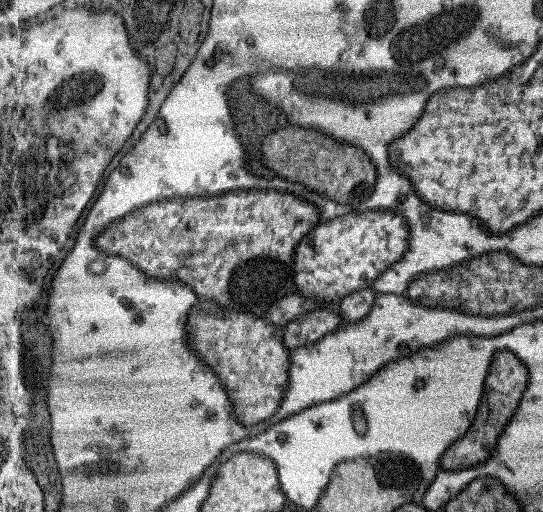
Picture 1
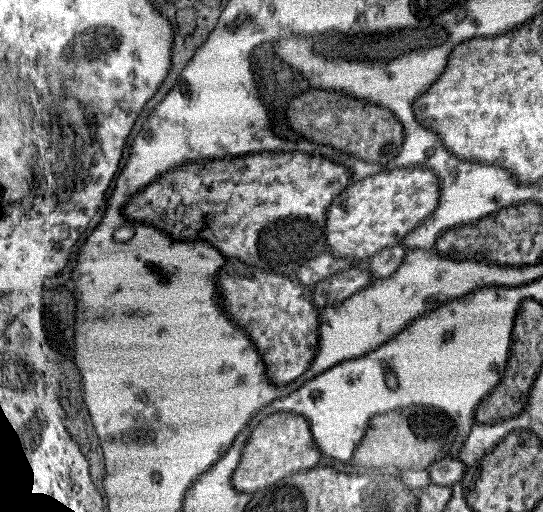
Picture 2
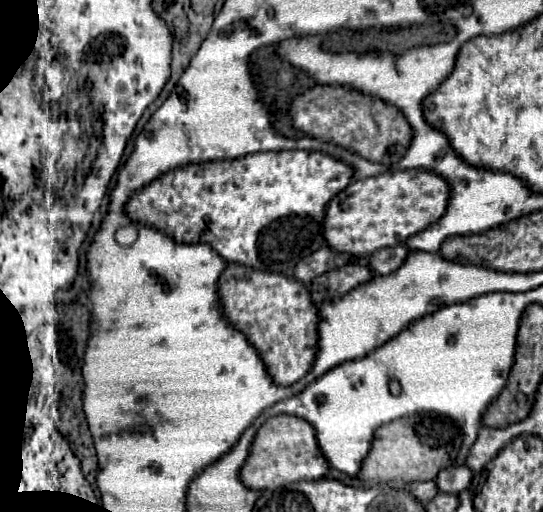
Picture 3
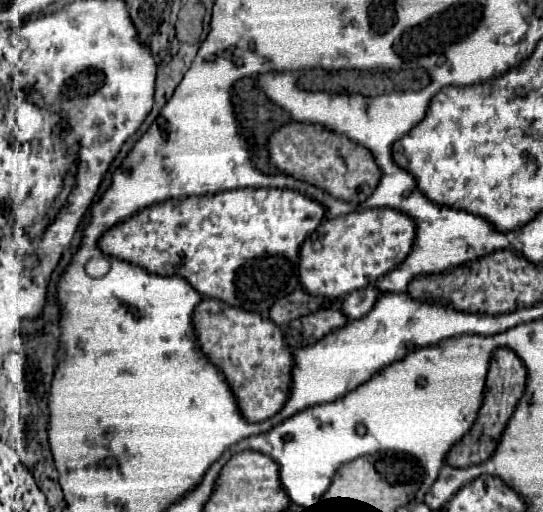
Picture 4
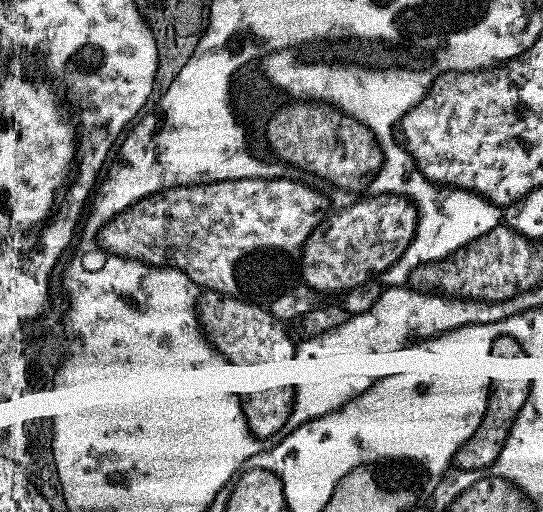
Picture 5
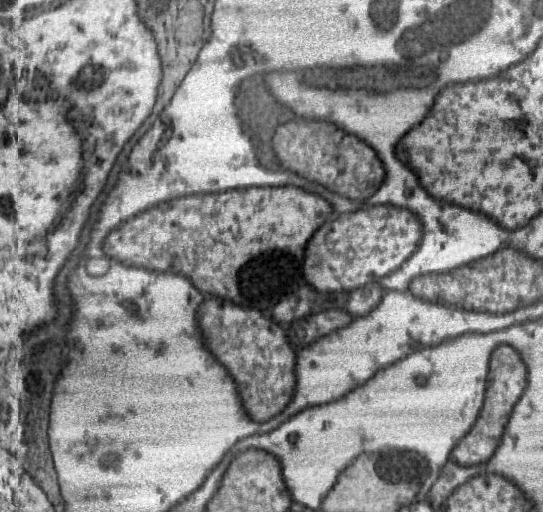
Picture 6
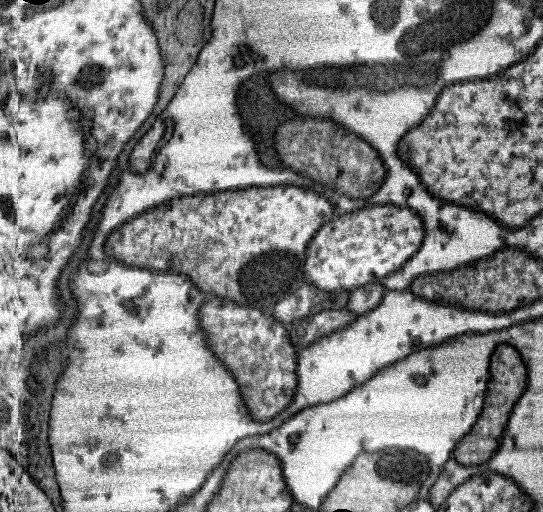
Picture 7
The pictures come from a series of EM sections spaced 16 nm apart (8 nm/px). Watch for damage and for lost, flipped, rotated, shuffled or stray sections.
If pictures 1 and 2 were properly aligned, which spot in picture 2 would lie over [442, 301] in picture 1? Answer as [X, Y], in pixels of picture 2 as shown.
[469, 253]

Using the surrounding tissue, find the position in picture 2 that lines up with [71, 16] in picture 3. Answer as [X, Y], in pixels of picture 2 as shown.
[55, 11]

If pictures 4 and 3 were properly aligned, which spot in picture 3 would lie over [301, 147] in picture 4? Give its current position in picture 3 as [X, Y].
[329, 108]

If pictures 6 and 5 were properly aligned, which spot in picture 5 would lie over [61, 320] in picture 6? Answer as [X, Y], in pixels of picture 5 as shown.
[60, 314]

